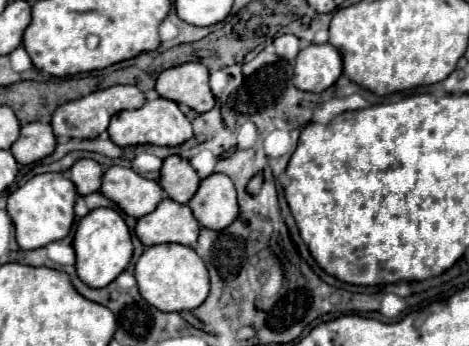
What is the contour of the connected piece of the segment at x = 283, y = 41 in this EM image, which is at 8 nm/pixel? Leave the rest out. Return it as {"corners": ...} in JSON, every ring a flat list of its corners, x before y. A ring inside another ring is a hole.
{"corners":[[283,34,275,38,275,54,281,56,287,62,293,62,295,56,299,54,299,38,293,34]]}

